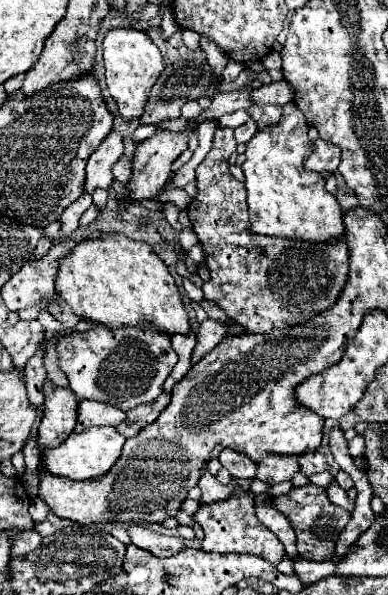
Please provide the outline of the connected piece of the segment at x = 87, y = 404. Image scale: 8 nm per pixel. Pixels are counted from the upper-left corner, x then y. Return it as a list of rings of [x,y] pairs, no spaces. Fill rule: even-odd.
[[[80,400],[78,402],[78,422],[74,432],[84,432],[90,426],[118,426],[126,420],[126,412],[122,412],[116,406],[104,404],[104,402],[92,402],[92,400]]]

